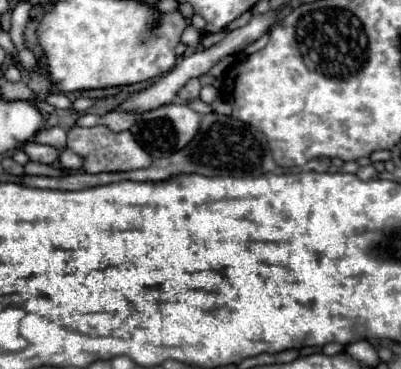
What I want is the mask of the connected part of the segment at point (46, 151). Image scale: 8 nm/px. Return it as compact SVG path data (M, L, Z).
M27 141L23 145L23 151L27 153L29 161L37 161L37 163L55 163L57 157L59 157L59 151L51 145L39 145L39 143L33 143L33 141Z

